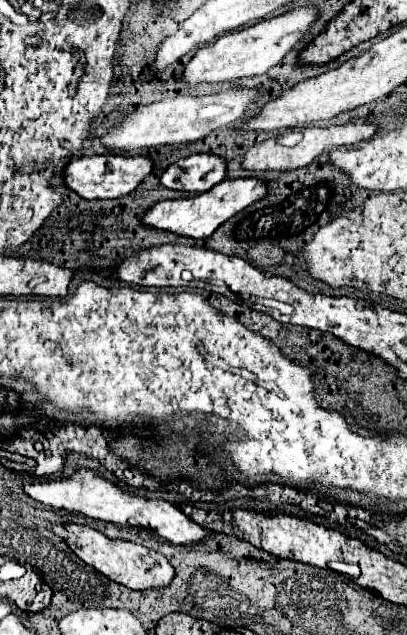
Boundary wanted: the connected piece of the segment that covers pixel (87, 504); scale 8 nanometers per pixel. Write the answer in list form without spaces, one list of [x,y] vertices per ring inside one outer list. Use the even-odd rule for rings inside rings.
[[[80,469],[70,479],[46,481],[46,483],[26,483],[24,491],[32,499],[36,499],[44,505],[50,505],[54,509],[82,513],[86,517],[122,525],[122,527],[154,531],[154,533],[158,533],[158,537],[162,537],[170,545],[192,545],[192,543],[200,543],[212,535],[206,529],[202,529],[200,525],[196,525],[190,517],[186,517],[184,511],[178,509],[176,505],[162,501],[162,499],[142,499],[136,495],[130,495],[130,493],[118,489],[116,485],[112,485],[110,481],[106,481],[104,477],[100,477],[98,473],[92,473],[88,469]]]

